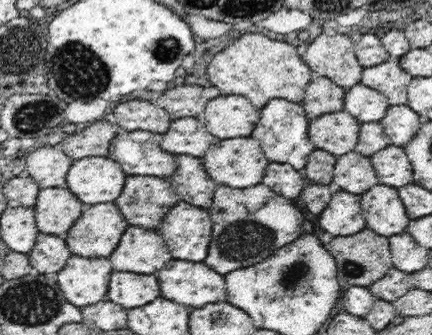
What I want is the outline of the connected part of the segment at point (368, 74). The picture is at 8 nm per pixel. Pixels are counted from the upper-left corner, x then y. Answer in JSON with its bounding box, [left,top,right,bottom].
[361,59,413,106]

